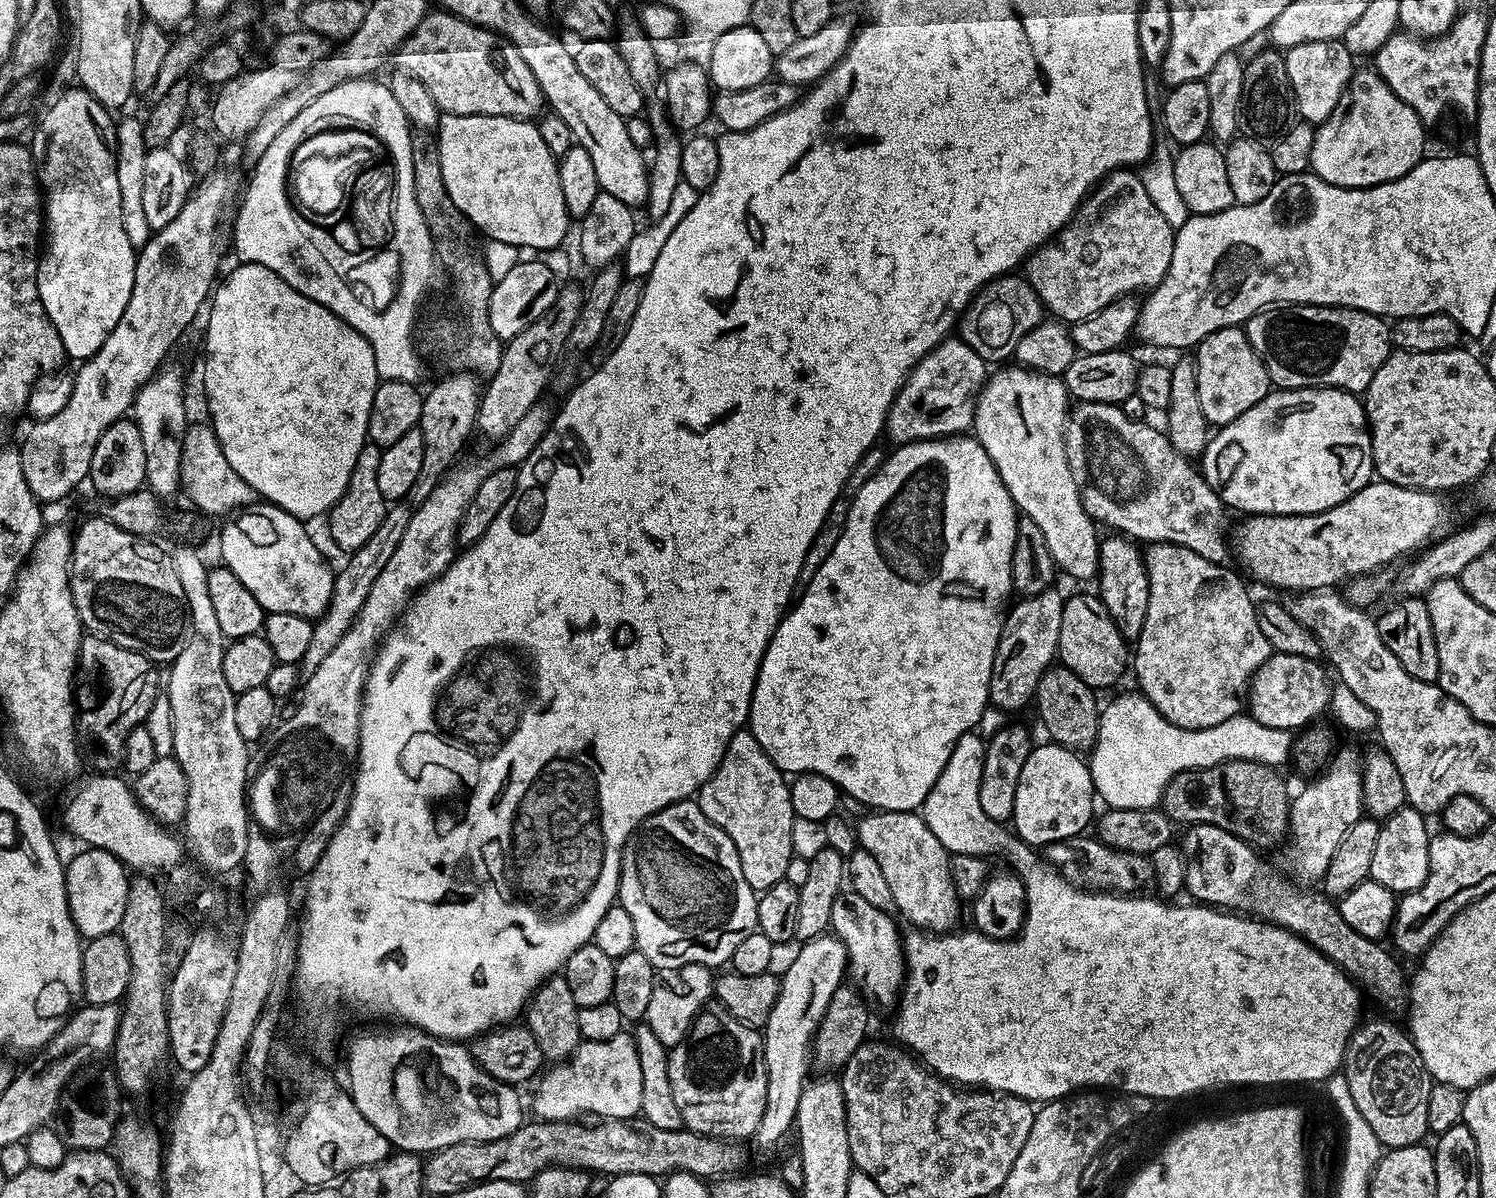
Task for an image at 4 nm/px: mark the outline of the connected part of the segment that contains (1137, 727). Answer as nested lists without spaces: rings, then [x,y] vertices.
[[[1135,695],[1116,696],[1108,705],[1103,705],[1096,745],[1090,753],[1092,787],[1095,795],[1105,800],[1108,808],[1155,808],[1168,783],[1180,772],[1213,768],[1224,760],[1253,760],[1259,764],[1281,766],[1280,764],[1287,762],[1291,752],[1293,755],[1292,732],[1262,726],[1262,722],[1258,722],[1251,714],[1231,716],[1226,722],[1213,728],[1180,728],[1169,722],[1145,696]]]

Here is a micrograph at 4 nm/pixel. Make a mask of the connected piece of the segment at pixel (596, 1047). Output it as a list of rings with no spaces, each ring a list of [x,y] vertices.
[[[622,1030],[617,1034],[614,1038],[610,1038],[609,1040],[584,1040],[578,1047],[576,1047],[575,1052],[572,1053],[570,1058],[565,1058],[559,1062],[553,1063],[551,1065],[552,1068],[548,1073],[541,1075],[539,1079],[535,1081],[536,1084],[536,1093],[532,1096],[532,1108],[530,1104],[530,1112],[532,1112],[537,1121],[543,1120],[571,1120],[575,1121],[577,1119],[576,1116],[579,1112],[593,1112],[593,1117],[603,1118],[605,1120],[630,1120],[641,1115],[640,1107],[642,1106],[642,1062],[638,1060],[638,1050],[636,1049],[635,1039],[631,1035],[627,1036],[627,1031]]]

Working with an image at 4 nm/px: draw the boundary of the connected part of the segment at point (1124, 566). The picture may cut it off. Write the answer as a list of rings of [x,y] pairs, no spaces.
[[[1108,534],[1100,540],[1100,562],[1098,581],[1100,601],[1110,610],[1124,639],[1134,642],[1142,634],[1150,602],[1150,582],[1148,567],[1144,565],[1144,552],[1137,541],[1124,534]]]

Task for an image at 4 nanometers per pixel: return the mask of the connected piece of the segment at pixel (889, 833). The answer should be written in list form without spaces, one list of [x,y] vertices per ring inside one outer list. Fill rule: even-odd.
[[[872,810],[867,814],[861,818],[860,825],[855,825],[856,839],[863,851],[878,858],[878,866],[882,866],[882,874],[886,874],[890,886],[892,904],[916,923],[913,925],[932,930],[951,929],[960,916],[962,897],[952,881],[950,853],[916,812]]]

